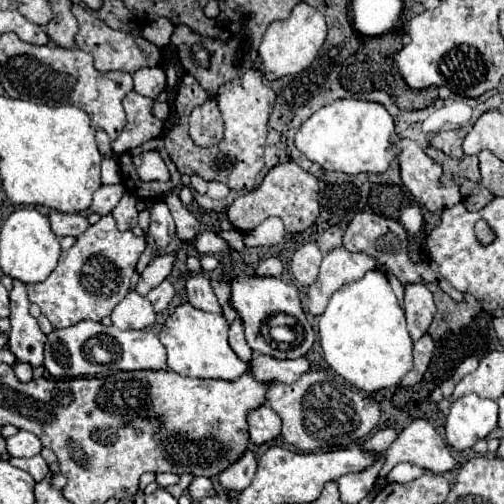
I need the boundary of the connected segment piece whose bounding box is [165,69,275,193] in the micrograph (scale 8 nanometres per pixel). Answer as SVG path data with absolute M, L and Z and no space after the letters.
M249 69L245 75L221 85L217 95L213 95L213 99L217 101L222 119L225 121L225 137L219 145L211 149L197 147L189 137L189 125L187 125L193 107L203 105L205 99L211 99L211 95L207 95L207 91L199 85L199 81L193 75L185 75L175 99L175 111L179 123L165 135L165 149L171 161L177 165L179 173L187 175L197 173L205 181L219 181L233 191L247 193L253 189L255 177L263 169L263 147L267 137L267 121L275 105L275 91L263 83L263 75L257 69Z

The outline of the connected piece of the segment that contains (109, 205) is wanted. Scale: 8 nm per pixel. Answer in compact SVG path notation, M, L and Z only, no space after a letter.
M117 183L117 185L103 185L103 187L99 187L99 191L95 191L91 209L95 213L99 213L99 215L109 215L123 195L125 195L125 187L121 183Z

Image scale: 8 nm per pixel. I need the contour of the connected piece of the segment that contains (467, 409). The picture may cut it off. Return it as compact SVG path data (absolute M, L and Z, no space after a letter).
M465 395L451 405L447 415L447 441L457 451L473 447L497 427L497 403L477 395Z

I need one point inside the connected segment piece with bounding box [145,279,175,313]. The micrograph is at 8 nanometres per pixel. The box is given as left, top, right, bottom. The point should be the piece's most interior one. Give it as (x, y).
(161, 296)

